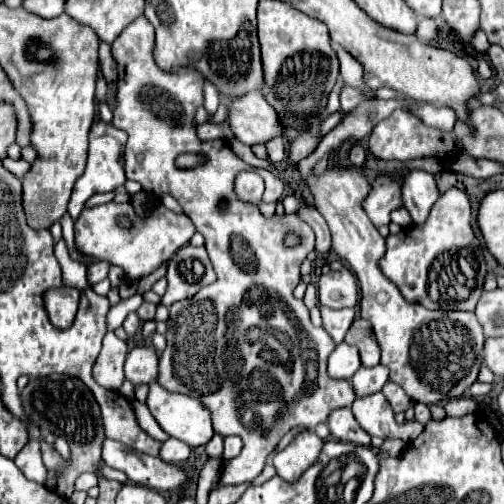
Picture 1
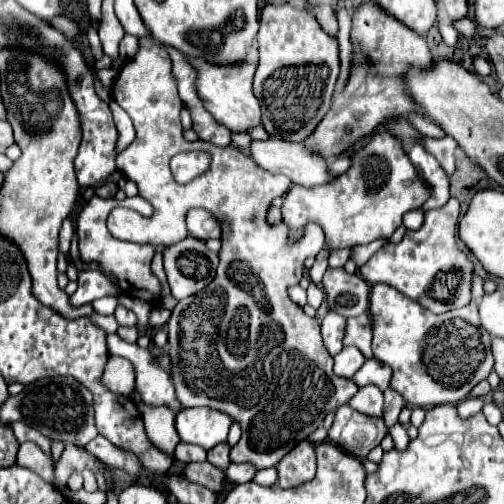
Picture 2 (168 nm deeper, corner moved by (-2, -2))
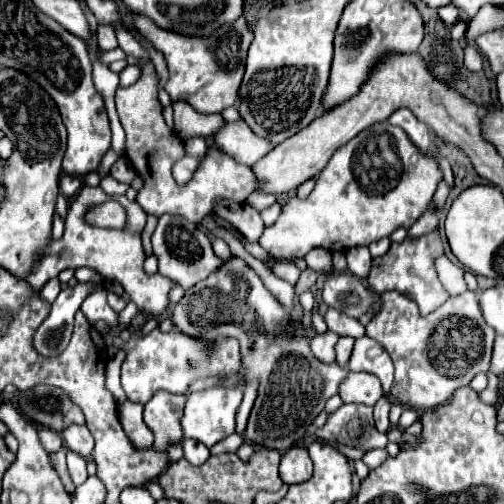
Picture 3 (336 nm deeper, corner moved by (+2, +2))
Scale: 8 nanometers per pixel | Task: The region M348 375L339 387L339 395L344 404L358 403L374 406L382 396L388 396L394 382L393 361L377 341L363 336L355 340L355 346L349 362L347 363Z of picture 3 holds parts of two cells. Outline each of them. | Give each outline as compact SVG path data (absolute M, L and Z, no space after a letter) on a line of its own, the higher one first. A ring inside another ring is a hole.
M363 336L355 340L355 346L349 362L348 372L370 373L380 379L384 396L390 394L394 382L393 361L377 341Z
M348 372L341 382L339 395L344 404L358 403L374 406L384 396L380 379L370 373Z

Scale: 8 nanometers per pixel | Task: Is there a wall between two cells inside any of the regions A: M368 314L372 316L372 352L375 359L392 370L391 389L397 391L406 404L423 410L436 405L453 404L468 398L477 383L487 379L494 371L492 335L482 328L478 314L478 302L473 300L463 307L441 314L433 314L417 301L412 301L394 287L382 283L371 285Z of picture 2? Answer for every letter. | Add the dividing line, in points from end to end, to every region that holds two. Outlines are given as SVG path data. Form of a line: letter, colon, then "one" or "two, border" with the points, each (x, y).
A: one

